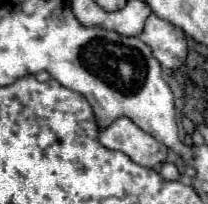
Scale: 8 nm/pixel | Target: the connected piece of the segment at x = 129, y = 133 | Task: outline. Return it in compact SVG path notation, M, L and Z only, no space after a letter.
M118 118L100 130L100 144L108 150L124 152L132 162L146 168L158 168L168 158L168 148L128 118Z

